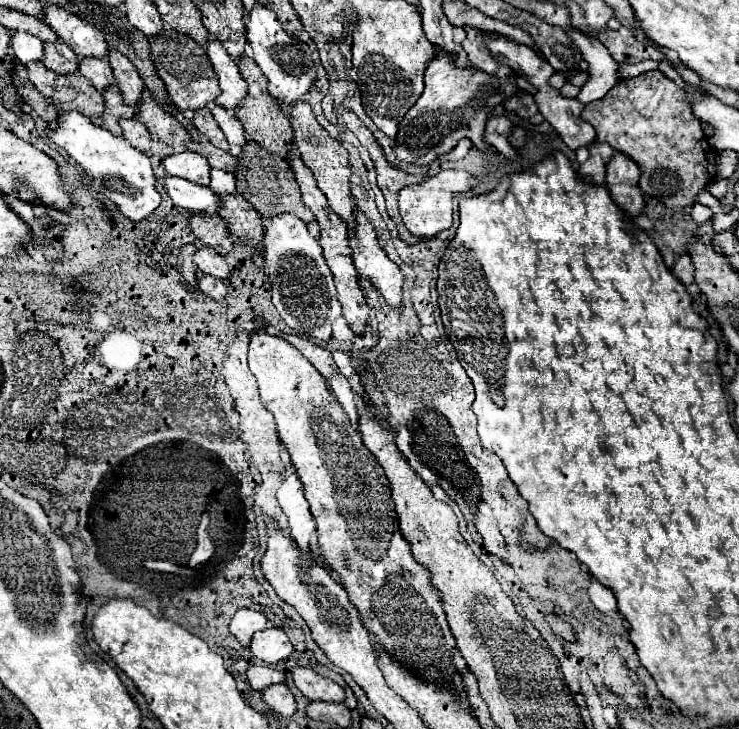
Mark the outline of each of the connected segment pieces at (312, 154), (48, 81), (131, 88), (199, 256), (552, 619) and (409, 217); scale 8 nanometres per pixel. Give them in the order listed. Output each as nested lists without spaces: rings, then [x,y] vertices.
[[[303,100],[293,102],[291,112],[289,112],[289,120],[291,120],[291,126],[293,126],[293,144],[301,152],[303,162],[311,168],[319,190],[327,196],[327,200],[331,204],[331,210],[335,210],[347,224],[353,224],[355,222],[355,216],[353,216],[355,198],[353,198],[351,188],[349,188],[351,170],[349,170],[349,158],[347,158],[345,146],[341,142],[333,140],[327,134],[327,130],[321,128],[321,124],[315,120],[315,116],[311,112],[311,106]]]
[[[29,62],[29,64],[25,64],[25,68],[27,68],[27,76],[33,82],[33,86],[43,96],[51,96],[53,94],[53,82],[55,82],[57,74],[53,70],[47,70],[43,66],[43,62]]]
[[[109,48],[109,64],[111,64],[111,70],[113,70],[113,76],[115,76],[115,84],[117,88],[121,90],[123,98],[127,104],[131,106],[137,106],[137,100],[143,96],[143,80],[139,78],[135,66],[115,48]]]
[[[199,248],[193,256],[193,262],[199,266],[203,274],[209,274],[213,278],[229,278],[229,266],[221,254],[217,254],[211,248]]]
[[[547,614],[545,616],[545,620],[547,620],[547,624],[551,626],[551,630],[553,630],[553,634],[557,634],[557,636],[561,636],[563,640],[567,640],[567,642],[573,642],[575,640],[575,636],[573,636],[573,628],[571,628],[571,624],[567,624],[567,622],[563,622],[557,614]]]
[[[441,170],[437,176],[421,182],[407,186],[399,192],[399,214],[407,226],[407,230],[413,236],[419,238],[433,238],[439,232],[451,228],[453,224],[453,202],[459,194],[465,194],[471,190],[471,180],[473,176],[463,170]]]

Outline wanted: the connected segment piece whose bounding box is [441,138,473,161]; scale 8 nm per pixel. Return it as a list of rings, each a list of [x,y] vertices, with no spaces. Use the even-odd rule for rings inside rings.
[[[468,138],[461,139],[455,148],[451,152],[441,156],[441,161],[457,161],[466,156],[468,151],[473,146],[472,142]]]

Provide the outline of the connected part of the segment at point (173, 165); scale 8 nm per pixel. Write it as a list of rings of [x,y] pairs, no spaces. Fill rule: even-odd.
[[[177,152],[177,154],[169,154],[163,160],[165,172],[171,176],[179,176],[185,178],[189,182],[201,184],[201,186],[209,186],[209,170],[211,166],[207,164],[207,160],[201,154],[195,152]]]

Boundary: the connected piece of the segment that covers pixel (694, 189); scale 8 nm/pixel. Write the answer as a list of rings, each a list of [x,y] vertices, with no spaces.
[[[659,70],[645,72],[641,76],[619,82],[613,90],[607,92],[605,98],[595,100],[585,106],[583,120],[587,120],[589,124],[595,126],[597,142],[607,142],[621,154],[629,154],[629,158],[633,158],[633,162],[637,162],[639,168],[645,170],[639,180],[641,190],[645,190],[647,196],[665,200],[667,208],[671,208],[671,210],[685,210],[685,208],[693,206],[693,198],[701,190],[707,188],[707,184],[713,180],[713,176],[717,176],[715,154],[709,148],[703,150],[705,146],[709,146],[709,142],[705,140],[699,120],[691,112],[685,90],[679,88],[673,80],[665,78]]]

